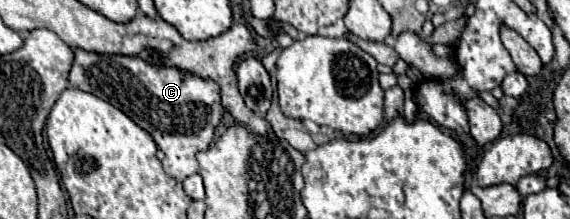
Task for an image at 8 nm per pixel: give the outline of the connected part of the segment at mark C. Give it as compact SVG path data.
M76 50L74 64L70 68L70 86L110 102L130 116L142 130L146 130L164 152L164 172L178 182L198 172L196 152L208 150L214 140L214 130L224 114L216 82L194 72L168 66L164 60L162 64L156 64L146 62L140 56Z

